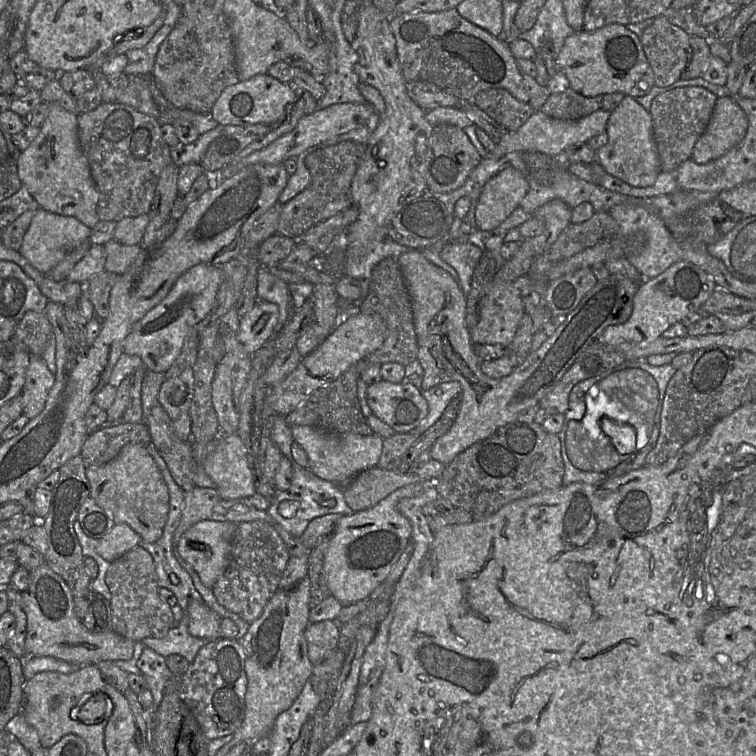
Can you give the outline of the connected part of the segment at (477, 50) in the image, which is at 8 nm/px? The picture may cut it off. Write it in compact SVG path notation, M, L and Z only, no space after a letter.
M456 8L440 12L408 12L390 18L390 28L395 37L396 51L401 71L406 82L428 81L441 90L457 97L460 102L472 102L474 96L484 90L504 88L517 100L528 103L529 95L523 86L522 73L512 55L509 44L485 29L464 19Z

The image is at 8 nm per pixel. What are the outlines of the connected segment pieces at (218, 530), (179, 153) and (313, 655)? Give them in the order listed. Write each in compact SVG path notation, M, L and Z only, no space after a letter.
M202 520L191 526L178 541L179 554L194 568L207 588L213 588L228 566L237 524L229 521Z
M218 125L198 137L198 139L190 144L178 144L171 148L172 162L181 167L189 163L200 164L209 144L216 138L223 135L231 135L241 133L245 127L239 125Z
M335 620L310 622L305 630L309 660L313 665L329 657L338 647L340 624Z

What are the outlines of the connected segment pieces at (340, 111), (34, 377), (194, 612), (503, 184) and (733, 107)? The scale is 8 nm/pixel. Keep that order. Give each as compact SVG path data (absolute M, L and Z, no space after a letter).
M340 103L331 105L325 109L318 109L314 113L302 117L291 132L279 137L267 147L255 151L242 159L229 163L219 172L219 179L228 178L241 169L253 164L274 165L284 163L289 158L296 158L313 145L317 145L335 136L355 130L366 123L378 121L378 119L378 115L368 103Z
M32 356L21 393L25 416L32 419L43 411L54 382L55 374L48 369L44 359L41 356Z
M192 600L188 605L188 631L194 637L210 641L221 638L221 620L203 600Z
M508 167L492 177L483 186L475 210L480 230L496 228L510 213L519 207L529 190L526 177L513 167Z
M730 96L718 97L710 122L694 145L692 160L705 164L740 143L748 129L745 111Z

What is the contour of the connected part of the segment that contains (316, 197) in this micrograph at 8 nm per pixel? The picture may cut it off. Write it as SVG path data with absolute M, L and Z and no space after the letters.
M343 141L309 154L306 165L311 173L311 183L304 191L283 204L276 234L297 239L313 225L353 206L351 182L365 149L364 144Z

